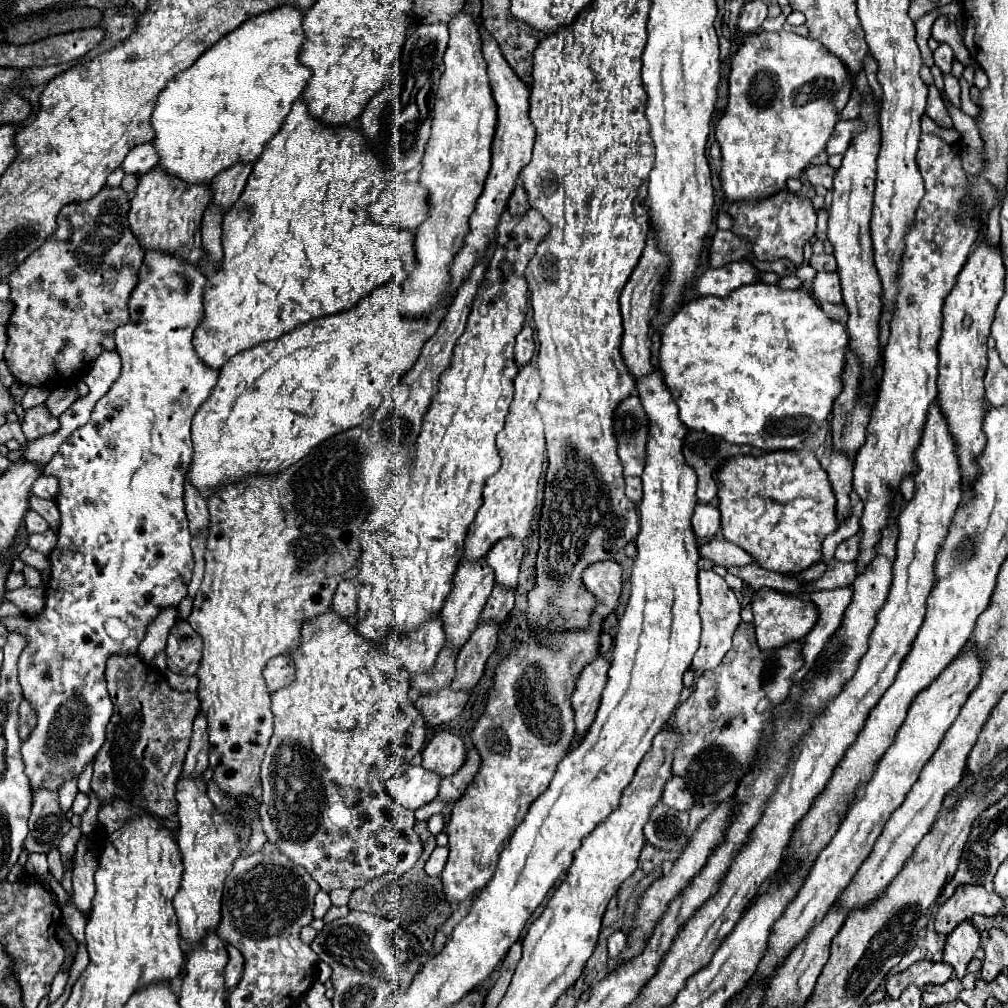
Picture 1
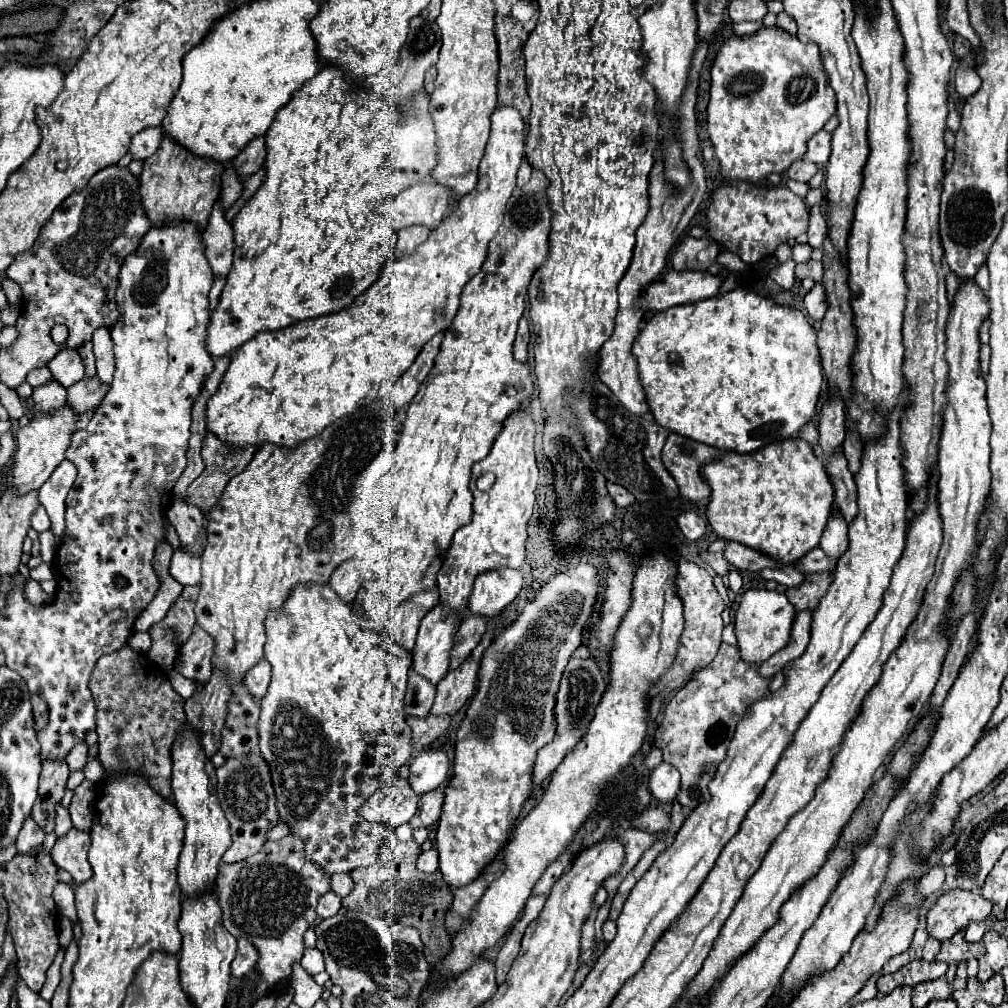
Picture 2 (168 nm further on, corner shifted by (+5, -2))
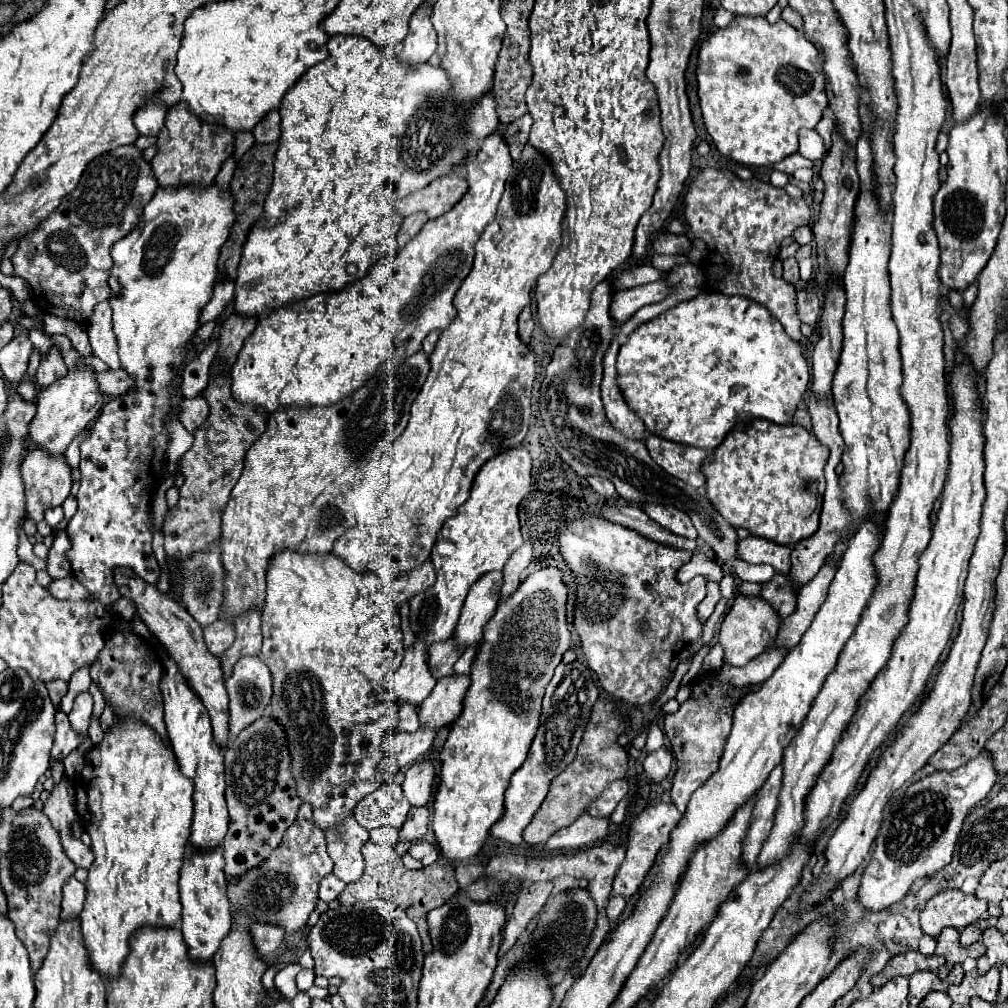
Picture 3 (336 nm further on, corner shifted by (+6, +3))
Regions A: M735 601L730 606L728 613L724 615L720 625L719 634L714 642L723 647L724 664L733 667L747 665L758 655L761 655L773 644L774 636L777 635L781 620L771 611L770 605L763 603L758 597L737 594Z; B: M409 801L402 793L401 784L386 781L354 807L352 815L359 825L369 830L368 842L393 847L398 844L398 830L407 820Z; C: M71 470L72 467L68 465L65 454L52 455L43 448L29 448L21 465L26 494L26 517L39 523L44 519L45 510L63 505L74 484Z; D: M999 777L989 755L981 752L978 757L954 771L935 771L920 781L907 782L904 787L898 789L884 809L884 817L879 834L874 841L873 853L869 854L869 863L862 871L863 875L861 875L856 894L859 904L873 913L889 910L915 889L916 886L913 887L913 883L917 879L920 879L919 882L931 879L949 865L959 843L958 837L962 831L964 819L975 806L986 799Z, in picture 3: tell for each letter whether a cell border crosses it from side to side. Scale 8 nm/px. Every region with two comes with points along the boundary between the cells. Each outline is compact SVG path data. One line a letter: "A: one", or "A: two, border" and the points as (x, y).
A: one
B: two, border (397, 830), (393, 827), (380, 826), (369, 831)
C: one
D: one

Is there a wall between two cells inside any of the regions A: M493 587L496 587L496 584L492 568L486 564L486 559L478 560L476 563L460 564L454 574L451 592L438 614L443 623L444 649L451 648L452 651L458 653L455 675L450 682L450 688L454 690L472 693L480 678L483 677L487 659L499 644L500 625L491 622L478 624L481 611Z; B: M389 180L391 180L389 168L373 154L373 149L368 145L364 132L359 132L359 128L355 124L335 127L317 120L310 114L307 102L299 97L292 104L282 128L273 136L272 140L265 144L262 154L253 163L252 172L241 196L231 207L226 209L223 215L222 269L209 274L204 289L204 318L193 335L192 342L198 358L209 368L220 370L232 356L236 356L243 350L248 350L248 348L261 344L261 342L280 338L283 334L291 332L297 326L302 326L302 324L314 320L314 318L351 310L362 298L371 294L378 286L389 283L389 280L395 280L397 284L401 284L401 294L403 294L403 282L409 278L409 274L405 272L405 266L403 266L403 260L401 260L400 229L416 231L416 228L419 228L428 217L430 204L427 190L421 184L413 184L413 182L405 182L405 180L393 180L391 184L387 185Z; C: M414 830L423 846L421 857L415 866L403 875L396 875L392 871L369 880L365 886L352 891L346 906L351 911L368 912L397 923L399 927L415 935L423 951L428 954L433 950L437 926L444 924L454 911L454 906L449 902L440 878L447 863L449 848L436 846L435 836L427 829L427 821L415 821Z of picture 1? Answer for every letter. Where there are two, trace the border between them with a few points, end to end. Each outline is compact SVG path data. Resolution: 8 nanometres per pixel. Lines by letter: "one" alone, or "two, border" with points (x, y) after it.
A: two, border (478, 624), (467, 638), (458, 652)
B: two, border (388, 185), (366, 211), (375, 222), (396, 226), (399, 229)
C: two, border (436, 846), (424, 862), (423, 868), (429, 875), (439, 877)

